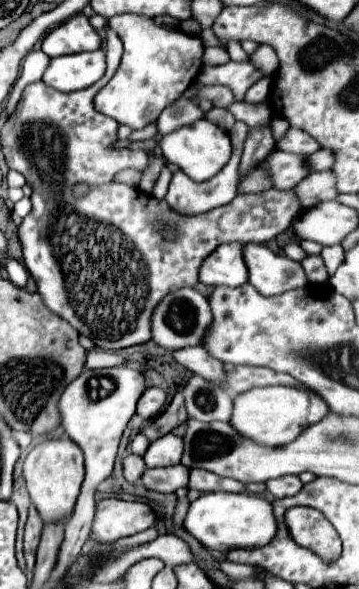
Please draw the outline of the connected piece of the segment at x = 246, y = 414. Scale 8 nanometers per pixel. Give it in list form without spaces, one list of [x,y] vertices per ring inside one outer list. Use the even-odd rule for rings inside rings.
[[[268,386],[268,388],[252,388],[234,400],[234,410],[230,424],[240,430],[240,434],[260,442],[264,446],[282,446],[298,438],[302,430],[320,422],[330,412],[328,404],[308,388],[296,386]]]

